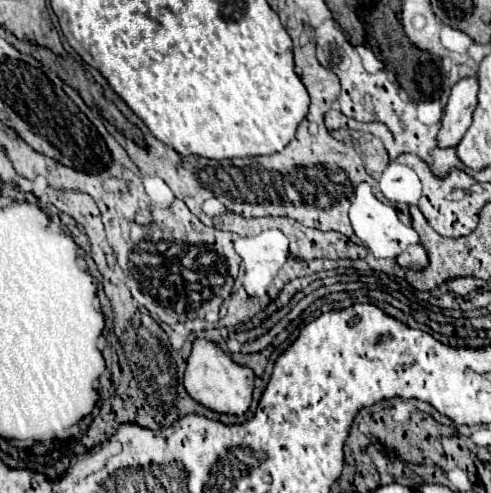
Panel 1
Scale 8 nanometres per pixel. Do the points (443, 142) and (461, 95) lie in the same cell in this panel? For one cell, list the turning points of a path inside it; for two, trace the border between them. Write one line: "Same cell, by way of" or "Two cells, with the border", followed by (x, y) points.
Same cell, by way of (452, 118)

